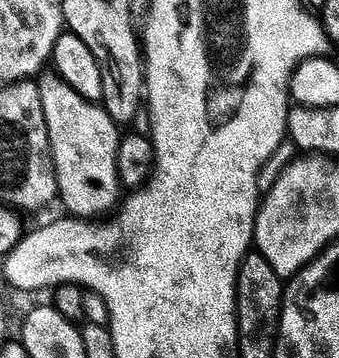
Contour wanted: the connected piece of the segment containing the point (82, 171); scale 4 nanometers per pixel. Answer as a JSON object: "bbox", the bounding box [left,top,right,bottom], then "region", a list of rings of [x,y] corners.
{"bbox":[38,74,122,218],"region":[[[41,74],[38,82],[60,203],[73,218],[101,218],[119,204],[122,195],[120,175],[117,173],[121,128],[103,106],[82,98],[59,75]]]}

